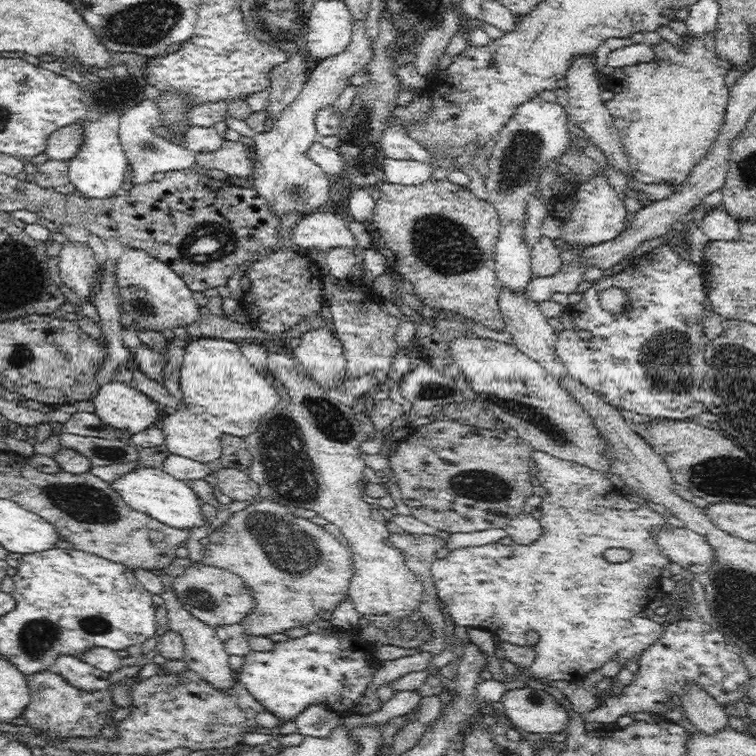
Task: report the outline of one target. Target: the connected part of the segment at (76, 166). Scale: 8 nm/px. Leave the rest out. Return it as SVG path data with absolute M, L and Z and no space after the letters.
M111 115L99 117L98 120L84 121L79 149L67 161L69 187L83 196L103 199L120 193L120 185L124 182L124 172L128 168L128 159L120 144L119 118Z

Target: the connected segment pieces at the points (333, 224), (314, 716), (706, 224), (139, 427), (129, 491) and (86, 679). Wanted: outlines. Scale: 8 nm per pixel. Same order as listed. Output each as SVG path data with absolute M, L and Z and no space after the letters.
M326 201L314 212L301 216L293 227L290 240L306 249L328 252L334 247L352 248L357 244L348 226L339 215L330 210L331 201Z
M317 702L300 712L295 722L305 737L327 737L341 723L341 716L328 703Z
M721 207L708 208L706 216L698 226L710 241L736 240L740 233L740 222L732 218Z
M114 380L101 386L93 403L99 420L130 435L157 425L161 408L136 388Z
M158 468L132 470L112 482L112 487L122 495L130 508L147 514L172 528L200 528L206 524L200 497L187 481L174 478Z
M60 654L48 670L54 674L60 674L79 690L92 692L92 690L110 688L109 672L102 672L98 667L88 664L82 658Z

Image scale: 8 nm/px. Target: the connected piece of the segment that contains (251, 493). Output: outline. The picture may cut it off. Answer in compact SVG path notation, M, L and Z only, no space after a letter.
M219 468L216 474L220 490L230 500L252 500L259 494L259 484L254 482L247 471L236 468Z

